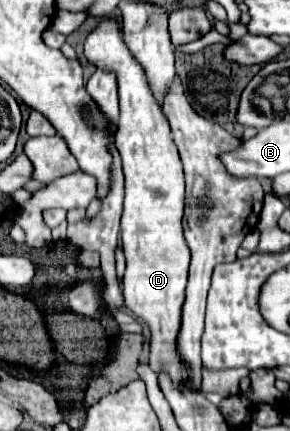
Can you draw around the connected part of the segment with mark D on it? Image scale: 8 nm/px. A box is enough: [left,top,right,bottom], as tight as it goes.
[85,20,199,398]

